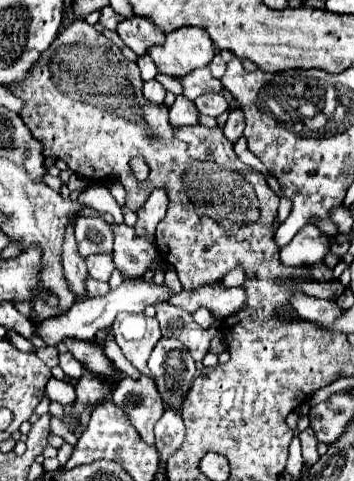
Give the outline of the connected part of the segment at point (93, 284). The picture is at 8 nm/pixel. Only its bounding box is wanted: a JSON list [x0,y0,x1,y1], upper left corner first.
[86,276,110,297]

